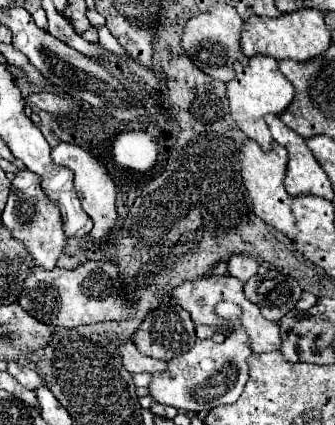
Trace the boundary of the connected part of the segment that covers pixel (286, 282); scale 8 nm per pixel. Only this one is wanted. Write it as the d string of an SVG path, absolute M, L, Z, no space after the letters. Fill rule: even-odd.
M268 269L266 273L256 273L254 279L244 285L244 293L254 305L260 307L266 319L278 321L296 307L302 297L302 287L294 277Z

